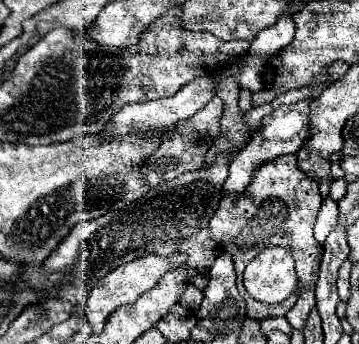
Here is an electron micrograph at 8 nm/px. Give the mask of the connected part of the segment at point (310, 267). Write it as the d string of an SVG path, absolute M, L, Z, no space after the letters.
M294 154L280 156L272 162L266 162L260 166L248 184L248 190L242 194L223 193L212 220L210 220L210 238L220 244L222 250L226 250L236 266L238 274L238 290L246 298L246 314L256 320L272 318L272 316L286 316L286 312L294 306L298 296L286 298L282 304L266 306L260 302L254 302L244 286L242 286L242 272L246 264L260 254L268 246L284 246L290 250L294 262L296 262L296 274L302 282L302 288L314 288L318 278L318 264L320 264L320 244L316 242L312 228L320 210L322 198L318 192L318 184L310 178L306 178L304 172L298 170L298 160Z

